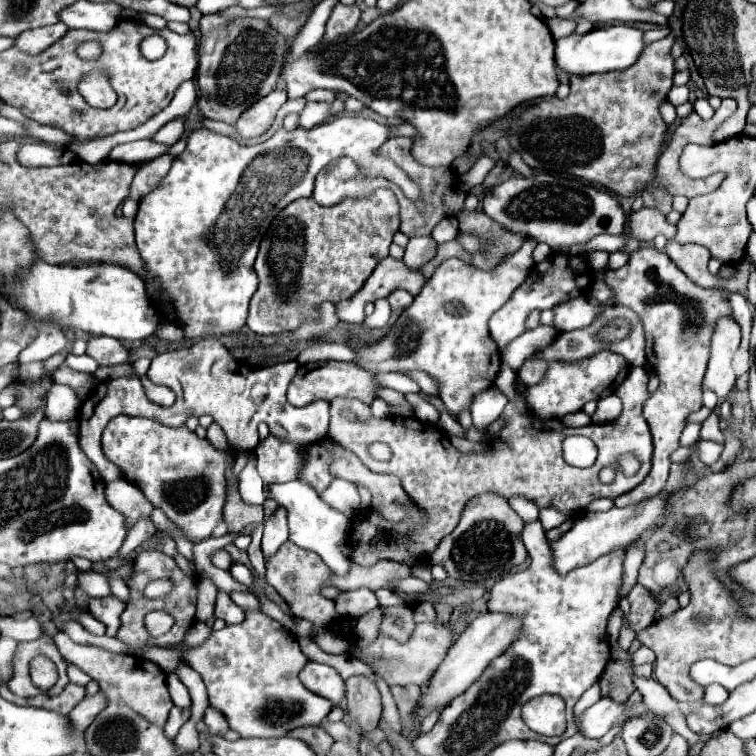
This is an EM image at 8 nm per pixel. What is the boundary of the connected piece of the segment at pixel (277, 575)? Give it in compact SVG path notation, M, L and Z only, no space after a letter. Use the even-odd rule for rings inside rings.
M285 542L279 552L269 560L267 564L267 582L279 592L279 596L289 604L289 610L293 616L301 616L301 618L307 618L309 622L313 622L315 626L329 626L335 618L339 618L337 610L335 610L335 602L325 598L321 594L321 590L327 586L325 582L329 580L331 576L331 570L323 564L323 560L319 560L319 556L315 556L315 552L311 550L303 550L299 548L297 544L291 544L291 542ZM287 576L295 576L295 584L297 586L287 586Z

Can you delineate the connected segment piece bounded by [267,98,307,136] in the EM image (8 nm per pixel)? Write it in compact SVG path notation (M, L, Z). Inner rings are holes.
M297 98L297 100L287 100L283 106L281 106L281 110L279 110L279 114L277 114L277 120L275 120L275 124L273 124L273 128L267 132L269 136L271 136L271 132L275 132L275 128L279 128L281 124L283 124L283 118L285 118L285 114L289 114L289 112L299 112L301 108L303 108L303 104L305 104L307 100L305 98Z

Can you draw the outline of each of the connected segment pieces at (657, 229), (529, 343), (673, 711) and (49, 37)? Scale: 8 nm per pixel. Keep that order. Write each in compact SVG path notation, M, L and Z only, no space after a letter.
M641 208L629 214L629 232L641 242L651 242L657 234L663 234L671 240L675 236L675 226L669 224L657 208Z
M537 326L535 330L527 330L519 338L515 338L505 352L502 352L502 363L511 370L519 370L529 356L533 356L537 350L547 348L555 340L555 334L557 330L553 326Z
M633 676L633 682L635 682L637 690L643 694L643 704L649 712L653 712L653 714L661 716L665 722L669 722L673 732L683 734L687 738L689 746L693 746L695 742L701 740L701 736L695 734L687 726L685 718L686 712L694 708L694 702L678 702L675 698L671 698L671 694L653 678L645 680L645 678Z
M63 22L53 24L53 26L45 26L45 28L33 28L23 32L21 36L17 36L15 46L21 50L27 50L29 54L39 54L41 50L49 48L53 42L57 42L59 38L63 38L67 34L67 26Z

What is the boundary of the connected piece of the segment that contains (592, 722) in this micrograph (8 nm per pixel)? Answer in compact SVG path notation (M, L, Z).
M601 698L579 716L577 728L585 738L601 738L617 720L629 720L637 714L643 714L643 704L637 704L623 714L623 704L615 704L611 698Z

